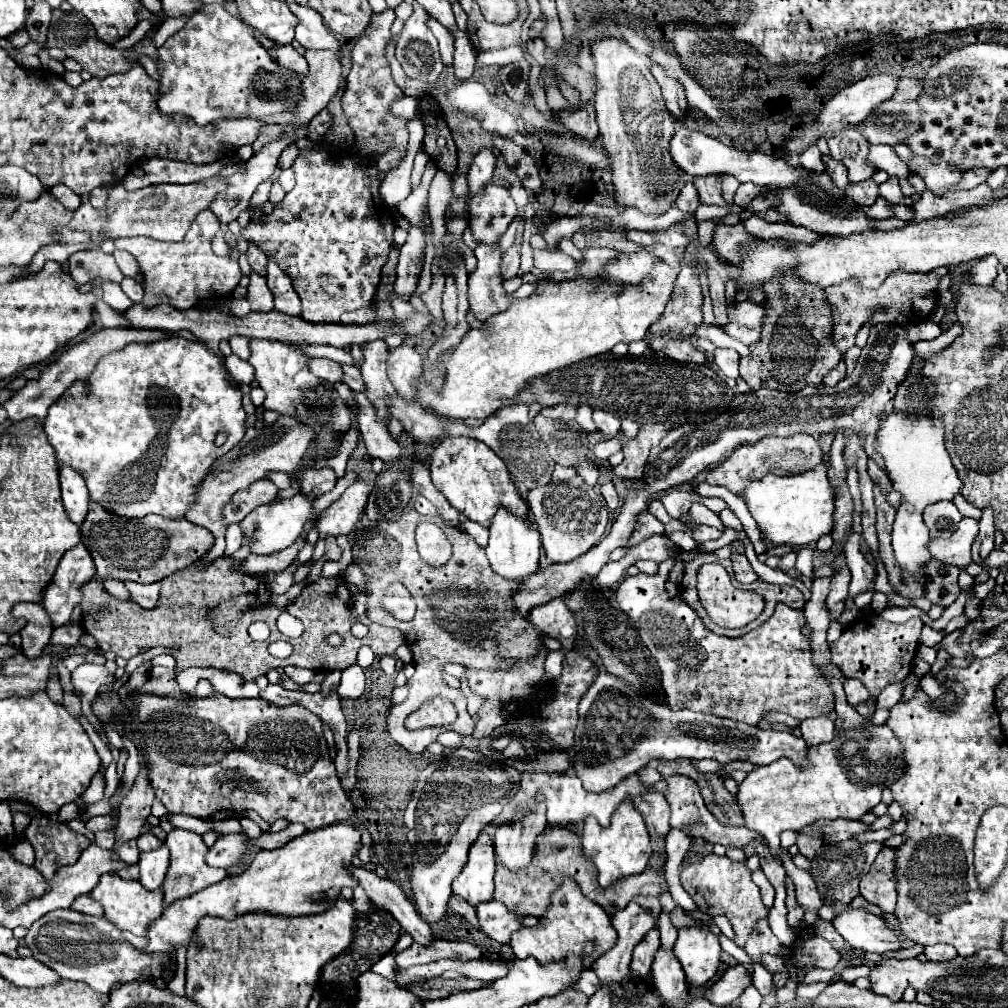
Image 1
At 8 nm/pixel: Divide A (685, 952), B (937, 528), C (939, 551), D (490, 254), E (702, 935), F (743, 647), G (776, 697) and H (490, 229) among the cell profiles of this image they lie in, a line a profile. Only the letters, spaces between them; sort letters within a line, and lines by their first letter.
A E
B
C
D
F G
H

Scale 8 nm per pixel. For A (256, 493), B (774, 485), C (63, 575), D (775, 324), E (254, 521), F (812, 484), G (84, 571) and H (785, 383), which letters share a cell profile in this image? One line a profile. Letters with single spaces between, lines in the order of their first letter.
A
B F
C G
D H
E

